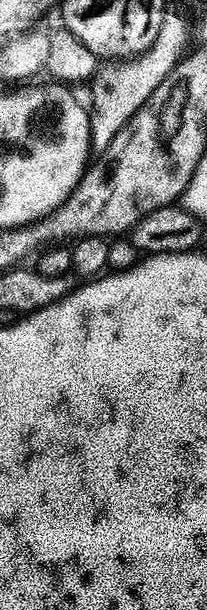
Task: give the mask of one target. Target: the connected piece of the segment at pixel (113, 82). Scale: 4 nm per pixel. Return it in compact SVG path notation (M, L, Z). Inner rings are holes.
M166 19L155 43L137 58L125 61L103 62L92 82L92 105L90 104L89 125L90 147L93 152L108 150L117 135L127 126L133 116L147 103L149 97L167 80L185 56L185 47L190 41L190 27L180 19ZM188 33L188 35L187 35Z

